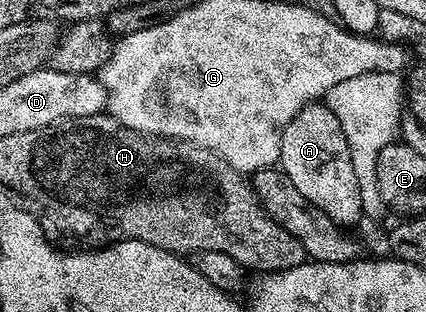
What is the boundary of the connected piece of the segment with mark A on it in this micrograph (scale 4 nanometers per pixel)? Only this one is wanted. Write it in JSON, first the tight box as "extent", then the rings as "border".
{"extent":[278,101,363,229],"border":[[[315,101],[306,104],[282,128],[278,163],[282,174],[288,177],[288,181],[292,181],[292,185],[296,185],[296,189],[300,189],[300,194],[308,197],[308,201],[312,205],[316,205],[316,209],[320,209],[320,213],[324,213],[339,227],[350,229],[353,223],[363,221],[360,187],[357,185],[348,141],[345,139],[340,123],[335,119],[332,109],[327,107],[325,102]]]}

